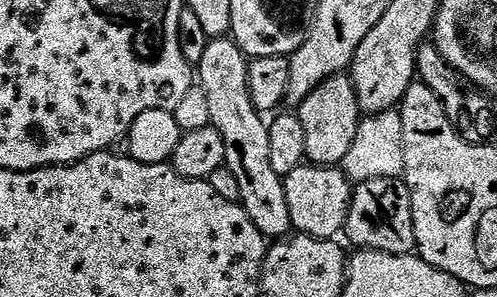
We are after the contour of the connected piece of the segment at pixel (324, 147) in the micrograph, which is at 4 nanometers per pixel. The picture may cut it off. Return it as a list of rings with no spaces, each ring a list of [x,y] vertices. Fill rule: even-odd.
[[[345,73],[331,76],[315,89],[315,93],[311,93],[311,97],[301,102],[295,113],[299,121],[303,121],[306,160],[318,167],[336,167],[342,163],[363,118],[352,78]]]

